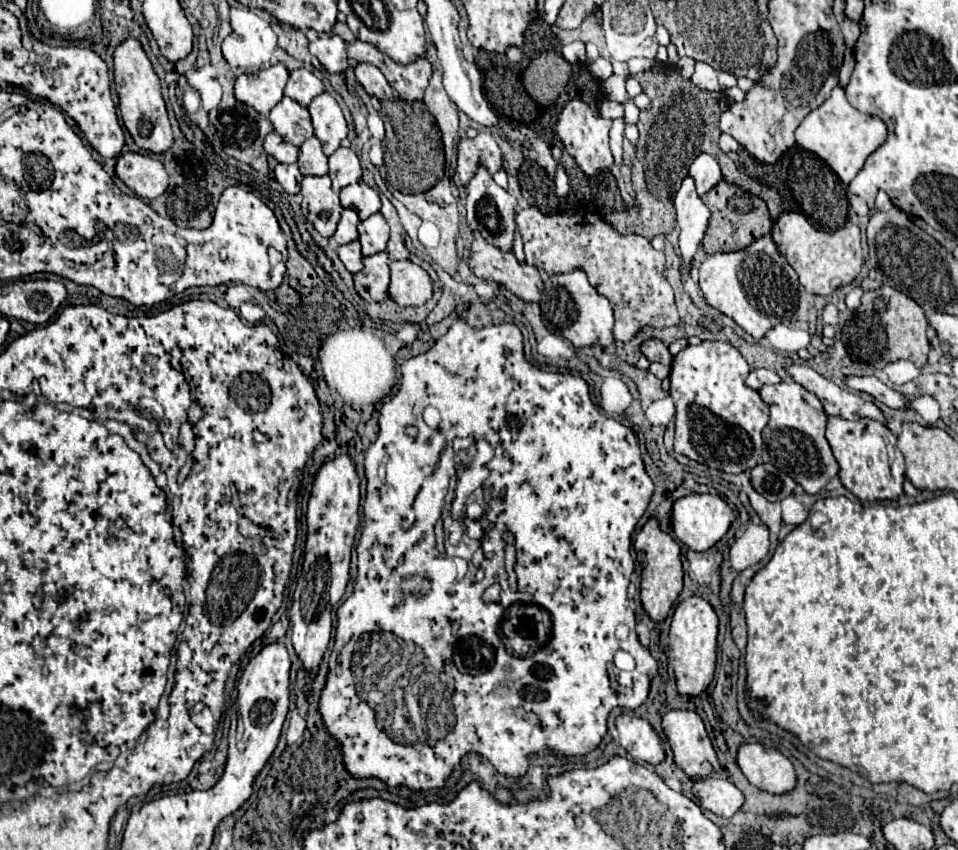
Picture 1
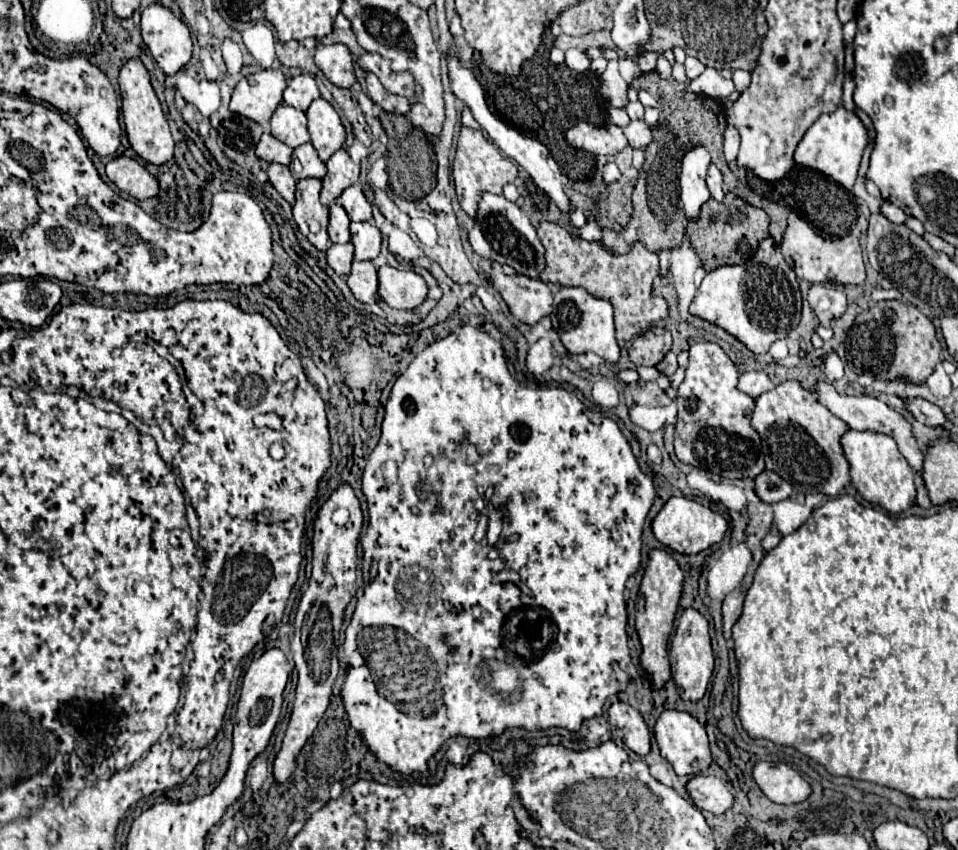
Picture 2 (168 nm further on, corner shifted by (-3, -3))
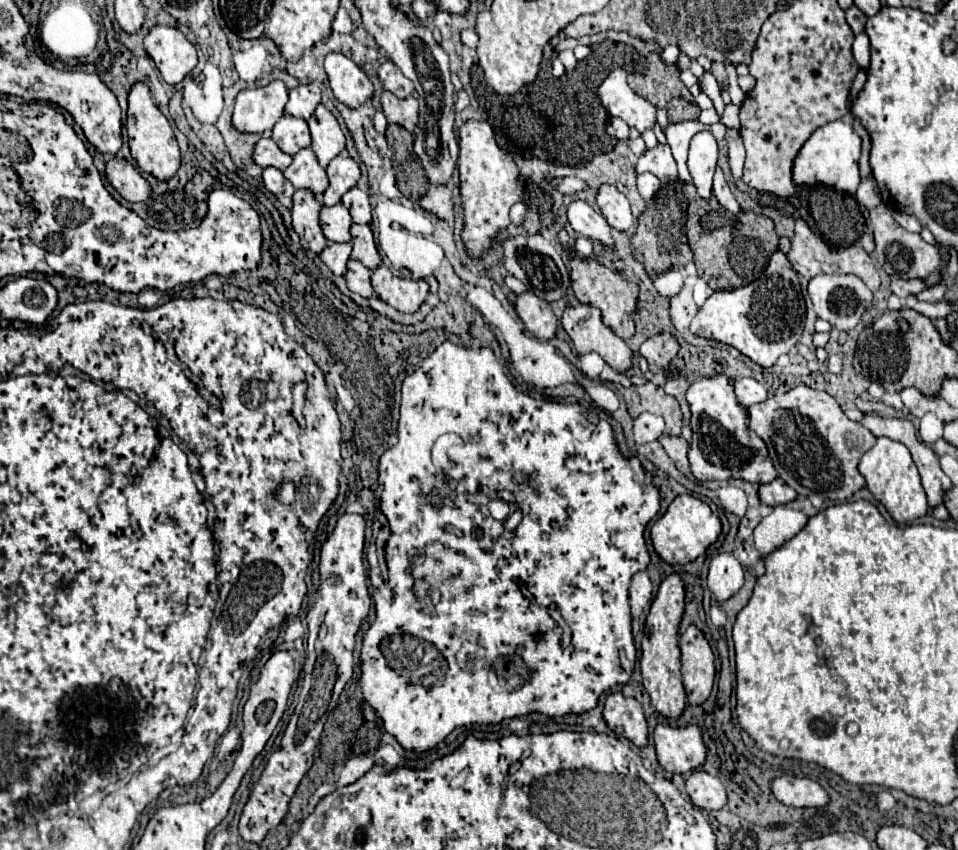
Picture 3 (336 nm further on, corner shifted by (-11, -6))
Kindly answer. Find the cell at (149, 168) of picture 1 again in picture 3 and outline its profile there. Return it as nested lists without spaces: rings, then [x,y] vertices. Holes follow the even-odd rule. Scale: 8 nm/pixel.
[[[112,157],[106,163],[106,179],[128,201],[146,201],[152,193],[148,179],[122,157]]]

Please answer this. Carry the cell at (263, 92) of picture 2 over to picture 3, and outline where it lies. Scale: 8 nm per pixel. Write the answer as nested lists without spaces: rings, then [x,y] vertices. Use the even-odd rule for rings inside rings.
[[[272,79],[264,87],[242,89],[236,97],[232,123],[244,133],[268,133],[284,115],[288,89],[284,81]]]

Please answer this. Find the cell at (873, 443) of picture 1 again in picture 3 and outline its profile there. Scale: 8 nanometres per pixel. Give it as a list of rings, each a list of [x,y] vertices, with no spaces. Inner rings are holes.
[[[878,437],[874,447],[862,455],[858,469],[866,479],[868,491],[874,495],[878,503],[882,503],[888,509],[896,523],[908,523],[928,513],[928,501],[920,483],[918,469],[910,457],[910,451],[900,441]]]

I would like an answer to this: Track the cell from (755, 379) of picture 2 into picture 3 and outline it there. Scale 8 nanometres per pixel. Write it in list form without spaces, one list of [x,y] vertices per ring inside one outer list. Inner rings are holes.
[[[754,377],[736,379],[734,381],[734,391],[736,391],[738,401],[746,407],[750,407],[754,403],[762,403],[764,399],[768,399],[768,389],[760,381],[756,381]]]

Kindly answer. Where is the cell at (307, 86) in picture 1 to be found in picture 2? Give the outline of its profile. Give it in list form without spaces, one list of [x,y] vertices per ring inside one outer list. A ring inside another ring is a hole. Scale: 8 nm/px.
[[[300,74],[288,80],[288,86],[284,90],[284,104],[304,112],[316,98],[320,98],[320,92],[316,80],[310,74]]]

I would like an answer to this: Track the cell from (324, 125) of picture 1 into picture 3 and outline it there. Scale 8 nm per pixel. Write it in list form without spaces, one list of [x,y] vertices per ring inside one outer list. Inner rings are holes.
[[[320,103],[316,107],[316,111],[312,113],[308,125],[310,125],[310,133],[312,133],[312,151],[316,153],[320,165],[328,167],[328,163],[346,149],[346,137],[340,129],[340,123]]]

